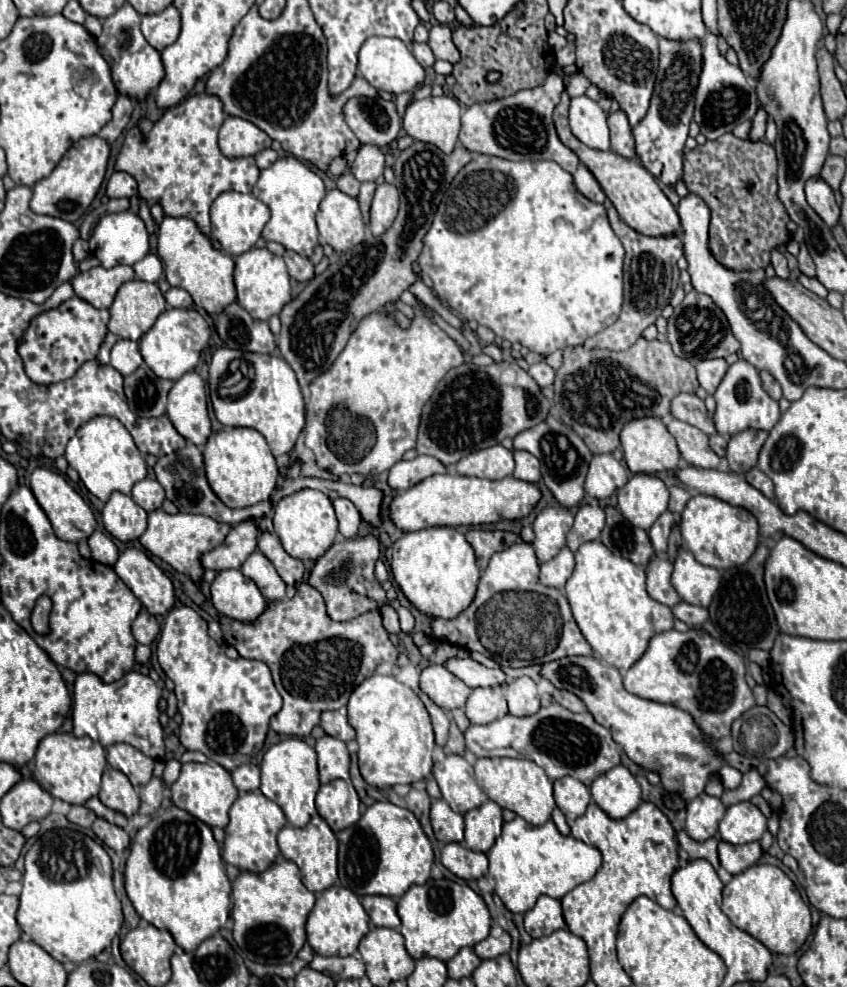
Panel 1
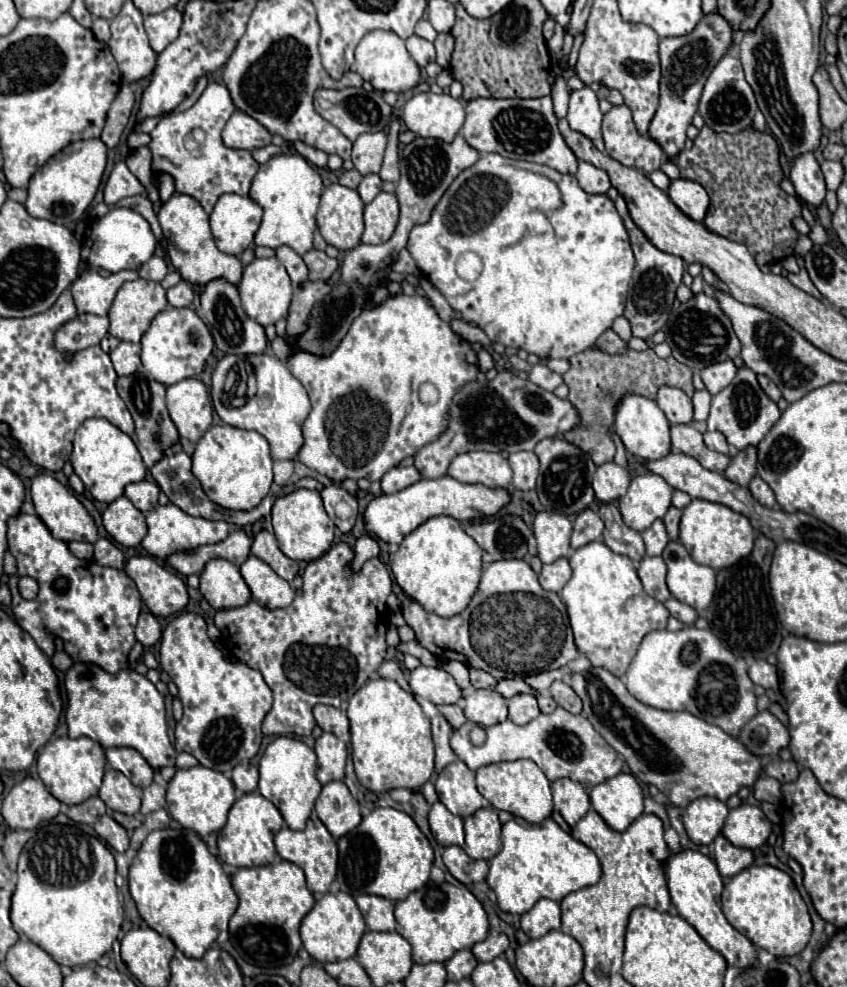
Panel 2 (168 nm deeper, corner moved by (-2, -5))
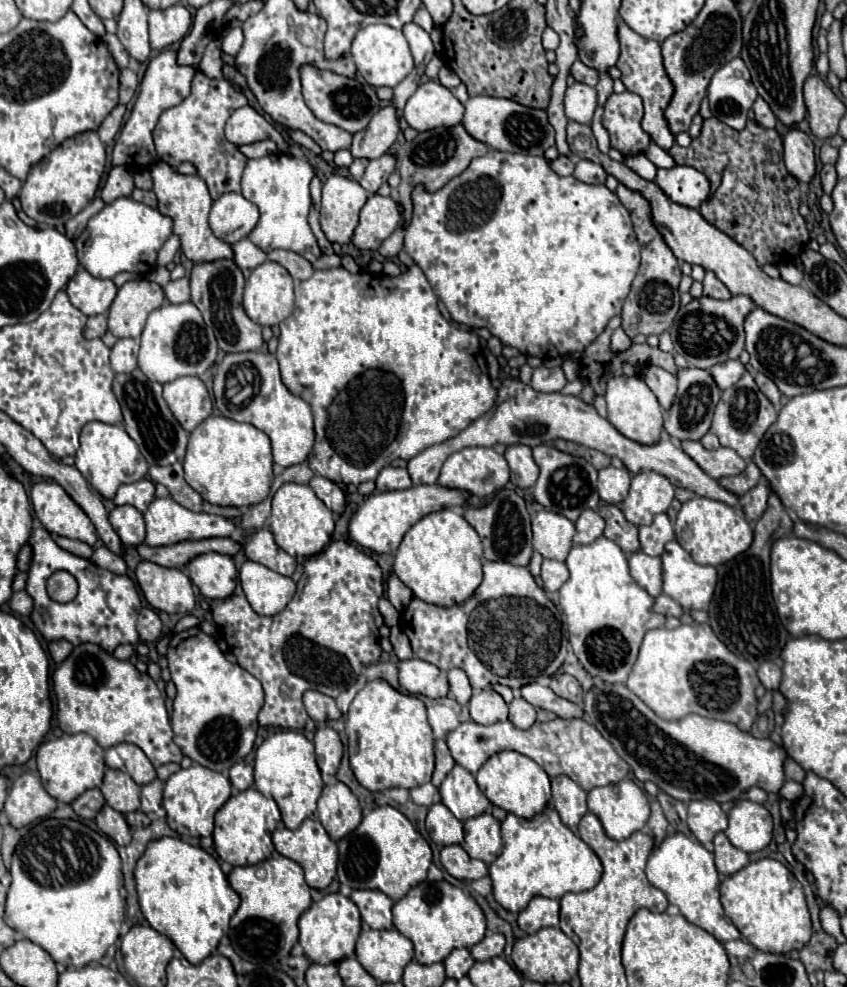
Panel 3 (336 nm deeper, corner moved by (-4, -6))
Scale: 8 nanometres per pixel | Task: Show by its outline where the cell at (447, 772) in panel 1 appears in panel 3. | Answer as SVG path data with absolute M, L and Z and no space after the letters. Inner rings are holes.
M458 764L440 784L440 796L442 804L462 822L486 812L490 806L488 798L480 792L476 784L476 778Z

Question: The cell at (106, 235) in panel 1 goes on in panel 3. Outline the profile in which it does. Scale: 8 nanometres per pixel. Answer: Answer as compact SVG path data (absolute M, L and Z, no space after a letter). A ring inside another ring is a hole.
M118 198L90 218L86 232L82 234L82 248L78 248L78 260L98 278L114 278L118 272L148 274L156 266L158 250L170 234L172 220L168 216L162 216L158 210L134 202L132 198Z

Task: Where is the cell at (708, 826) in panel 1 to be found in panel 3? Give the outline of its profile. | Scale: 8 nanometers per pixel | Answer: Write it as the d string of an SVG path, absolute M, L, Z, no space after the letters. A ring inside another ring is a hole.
M692 800L688 804L688 828L702 842L712 842L712 838L726 830L728 814L720 808L716 800Z

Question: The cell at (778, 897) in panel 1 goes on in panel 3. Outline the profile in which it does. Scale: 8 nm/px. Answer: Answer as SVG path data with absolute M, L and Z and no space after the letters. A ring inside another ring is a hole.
M764 858L750 862L746 868L728 876L720 884L720 896L726 916L754 948L762 952L788 954L808 944L812 922L802 886L778 860Z

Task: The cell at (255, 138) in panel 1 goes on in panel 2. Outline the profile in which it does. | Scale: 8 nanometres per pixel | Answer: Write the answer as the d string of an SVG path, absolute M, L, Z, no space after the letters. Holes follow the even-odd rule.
M236 109L232 113L232 117L228 119L226 127L222 129L222 141L226 147L252 151L252 149L272 143L272 135L256 119L252 119L250 115L244 115L244 111Z

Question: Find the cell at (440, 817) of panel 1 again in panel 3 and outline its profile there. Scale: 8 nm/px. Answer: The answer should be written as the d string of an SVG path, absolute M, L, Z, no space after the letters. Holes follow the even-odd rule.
M442 802L434 804L428 810L426 830L428 830L430 838L440 846L464 842L464 824L460 820L454 820L454 816L450 816L450 812L446 812L446 806Z

